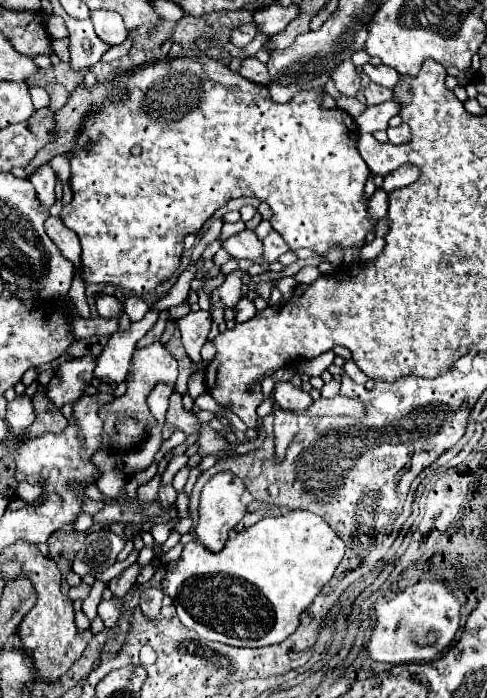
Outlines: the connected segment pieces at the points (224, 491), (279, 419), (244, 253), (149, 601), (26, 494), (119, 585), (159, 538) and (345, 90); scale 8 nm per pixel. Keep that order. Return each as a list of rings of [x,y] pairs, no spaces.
[[[218,472],[216,476],[212,476],[204,490],[202,490],[202,498],[200,498],[200,518],[198,524],[194,528],[194,536],[210,550],[210,552],[220,552],[224,548],[224,542],[228,538],[228,530],[232,530],[244,516],[246,506],[242,504],[242,494],[246,492],[244,482],[234,476],[232,472]]]
[[[276,408],[274,412],[276,420],[274,420],[274,434],[276,434],[276,454],[280,458],[284,458],[284,452],[288,448],[288,444],[292,442],[296,430],[298,430],[298,414],[296,412],[288,412],[282,408]]]
[[[242,230],[234,236],[230,236],[228,240],[222,242],[222,248],[234,258],[248,258],[266,268],[270,266],[266,260],[262,260],[262,242],[256,238],[254,230]]]
[[[142,588],[140,590],[140,608],[146,618],[156,618],[160,614],[164,592],[160,588]]]
[[[20,482],[16,494],[18,494],[24,502],[32,504],[32,502],[36,502],[36,500],[44,494],[44,486],[42,486],[42,484],[28,484],[28,482]]]
[[[134,562],[134,564],[128,566],[124,572],[120,572],[120,574],[118,574],[110,584],[108,584],[110,590],[112,590],[112,594],[114,594],[116,598],[124,596],[124,594],[134,586],[134,582],[136,582],[140,570],[142,570],[142,566],[140,566],[138,562]]]
[[[172,521],[167,524],[159,524],[152,527],[150,530],[152,536],[154,537],[155,542],[165,542],[169,534],[171,533],[171,529],[175,526],[176,522]]]
[[[352,60],[340,62],[340,66],[336,66],[336,70],[332,70],[332,80],[334,80],[336,88],[346,96],[356,96],[356,92],[360,90],[360,78],[356,74]]]

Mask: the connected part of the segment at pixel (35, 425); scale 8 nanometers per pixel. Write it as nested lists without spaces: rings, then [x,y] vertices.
[[[44,394],[34,396],[34,412],[36,412],[36,420],[32,422],[32,426],[28,426],[24,438],[40,436],[44,432],[62,432],[64,426],[68,426],[68,420],[62,416],[60,410],[52,406],[50,400],[46,400]]]

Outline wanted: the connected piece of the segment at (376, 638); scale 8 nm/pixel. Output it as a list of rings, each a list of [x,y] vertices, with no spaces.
[[[418,582],[392,600],[376,604],[376,622],[366,644],[368,656],[378,662],[432,662],[442,656],[460,628],[460,604],[442,582]]]

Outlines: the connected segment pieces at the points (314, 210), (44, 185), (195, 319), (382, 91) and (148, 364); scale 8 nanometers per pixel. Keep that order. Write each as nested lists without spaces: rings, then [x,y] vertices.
[[[210,56],[158,60],[154,64],[144,64],[128,72],[118,72],[118,76],[126,92],[116,100],[104,100],[100,108],[94,108],[98,112],[92,112],[86,116],[84,128],[80,128],[78,140],[70,150],[70,188],[74,192],[74,198],[68,206],[62,208],[62,222],[80,238],[82,266],[84,266],[82,274],[88,284],[112,284],[136,296],[154,292],[158,284],[166,282],[176,272],[184,250],[184,238],[188,234],[198,234],[202,224],[218,208],[222,208],[228,200],[240,198],[240,196],[254,196],[272,208],[274,212],[274,216],[270,218],[272,228],[286,240],[290,250],[310,248],[318,254],[326,254],[330,246],[350,248],[350,246],[366,244],[364,236],[370,230],[374,230],[376,220],[368,222],[368,214],[366,214],[368,200],[364,200],[364,184],[370,176],[370,170],[356,148],[360,132],[354,118],[350,118],[350,114],[346,114],[340,108],[324,108],[320,104],[324,96],[324,88],[316,88],[316,92],[298,92],[296,100],[290,100],[288,104],[276,104],[268,96],[268,86],[258,86],[258,84],[252,84],[250,80],[244,80],[244,76],[240,76],[238,72],[232,72],[226,64]]]
[[[44,164],[40,166],[32,176],[30,176],[30,182],[36,190],[36,198],[40,202],[40,206],[44,206],[46,210],[54,204],[54,186],[56,186],[56,176],[54,176],[54,170]]]
[[[196,310],[186,314],[184,318],[176,320],[180,332],[182,332],[182,344],[188,352],[188,356],[192,362],[197,363],[205,368],[206,363],[201,357],[201,349],[208,338],[210,326],[212,326],[212,318],[208,310]]]
[[[370,82],[364,88],[364,96],[366,96],[366,106],[374,106],[374,104],[382,104],[386,100],[392,100],[392,90],[386,86],[380,86],[376,82]]]
[[[154,342],[150,346],[138,348],[132,356],[132,364],[128,370],[126,378],[126,394],[114,398],[106,406],[100,406],[100,418],[104,420],[104,444],[108,446],[110,442],[120,444],[122,448],[133,450],[141,442],[144,442],[150,434],[150,430],[156,426],[156,418],[150,414],[146,398],[152,392],[156,384],[168,384],[174,386],[178,378],[178,362],[176,358],[164,348],[164,344]]]

